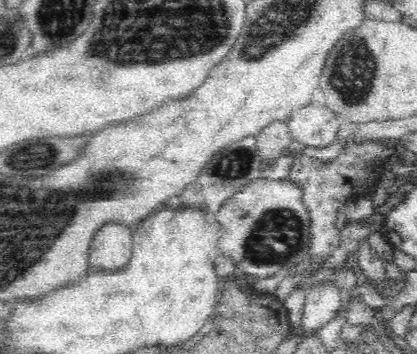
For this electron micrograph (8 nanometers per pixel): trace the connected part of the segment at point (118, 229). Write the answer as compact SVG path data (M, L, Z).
M122 222L102 223L90 239L88 259L94 269L122 269L130 261L133 226Z

